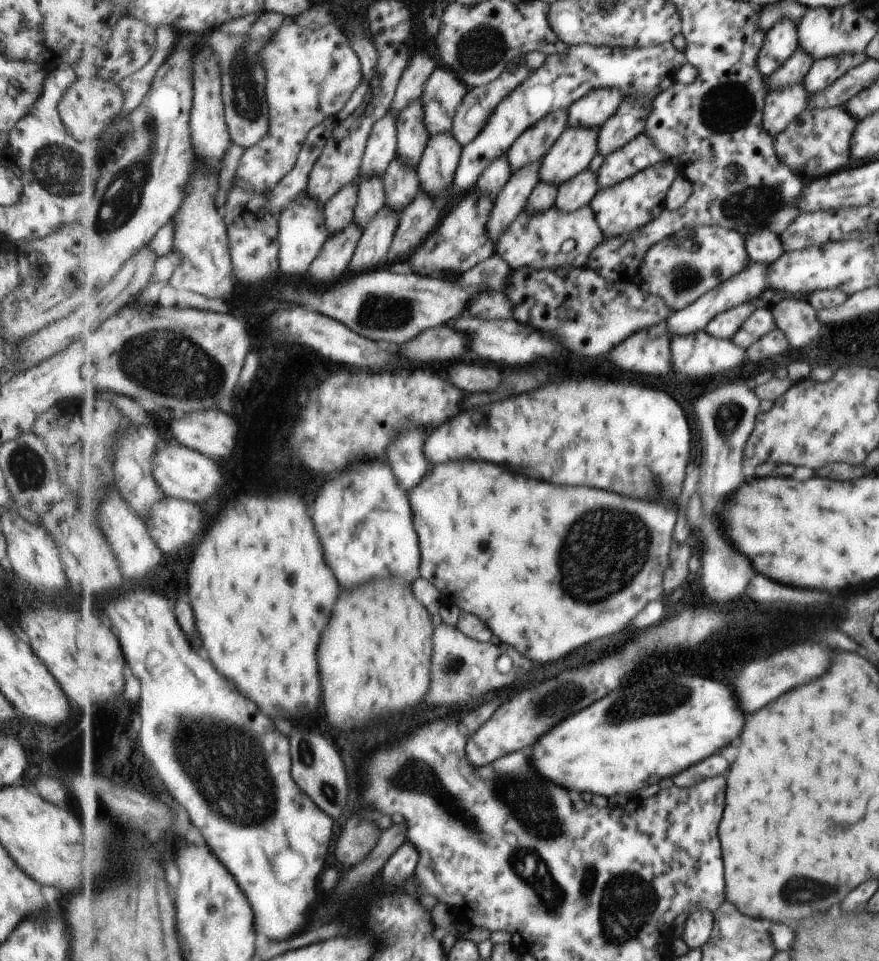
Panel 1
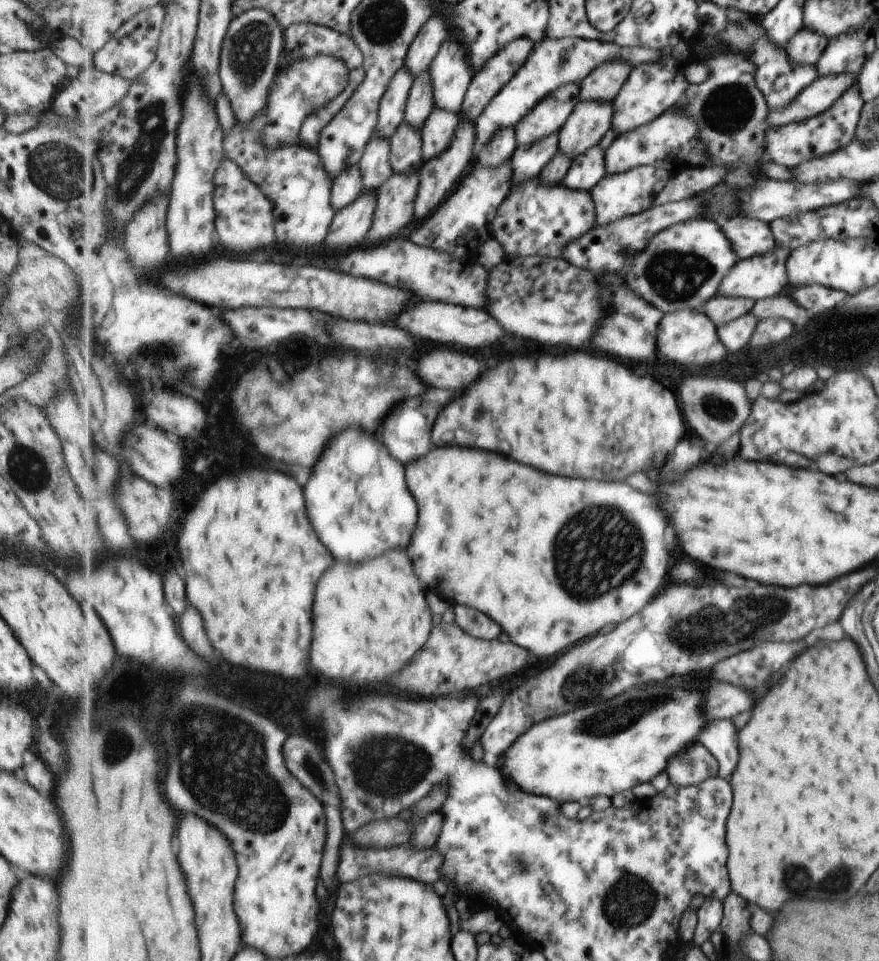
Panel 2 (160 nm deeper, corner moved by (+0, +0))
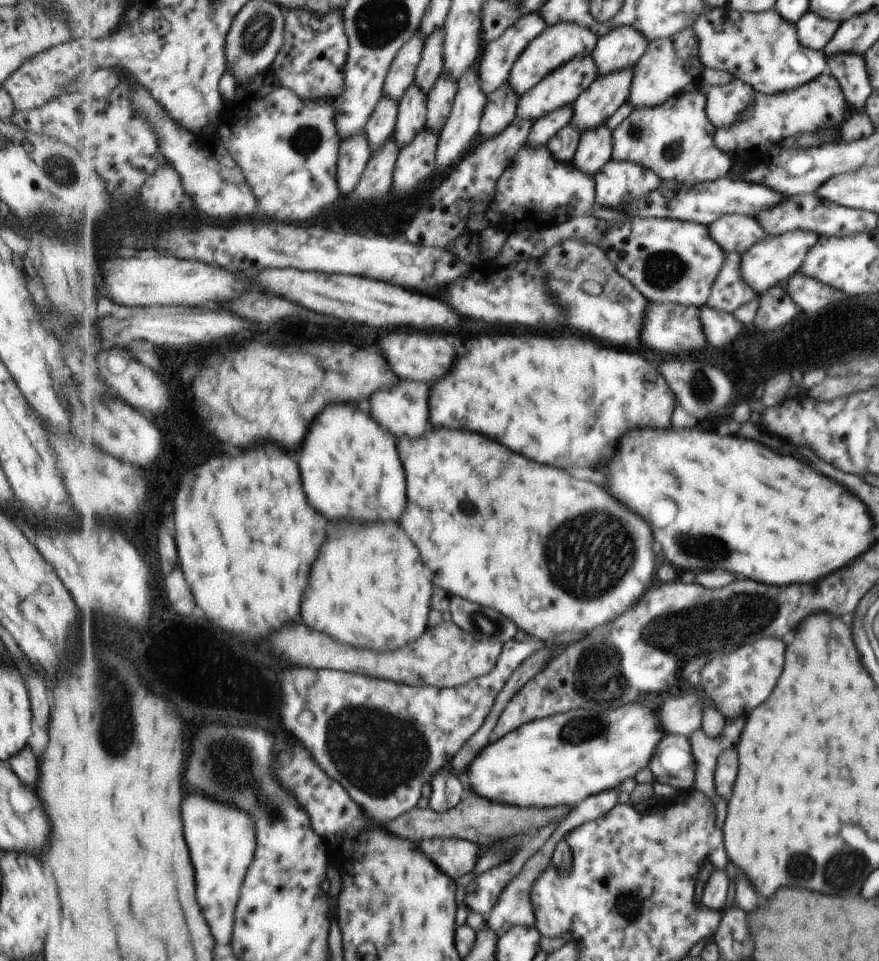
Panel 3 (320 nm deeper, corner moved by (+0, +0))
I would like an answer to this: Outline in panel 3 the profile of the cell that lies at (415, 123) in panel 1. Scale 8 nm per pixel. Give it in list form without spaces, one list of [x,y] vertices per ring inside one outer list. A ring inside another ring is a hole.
[[[437,29],[426,40],[422,59],[416,72],[417,83],[427,94],[433,88],[438,76],[444,72],[445,66],[445,29]]]

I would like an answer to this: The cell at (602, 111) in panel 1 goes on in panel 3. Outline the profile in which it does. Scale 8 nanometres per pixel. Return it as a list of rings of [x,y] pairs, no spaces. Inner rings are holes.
[[[620,26],[598,37],[593,58],[600,75],[608,75],[633,67],[645,56],[650,40],[635,27]]]

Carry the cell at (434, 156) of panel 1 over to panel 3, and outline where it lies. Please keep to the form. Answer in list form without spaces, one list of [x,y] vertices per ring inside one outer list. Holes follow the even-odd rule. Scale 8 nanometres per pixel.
[[[441,73],[428,92],[427,129],[440,134],[451,114],[457,93],[458,82],[451,75]]]

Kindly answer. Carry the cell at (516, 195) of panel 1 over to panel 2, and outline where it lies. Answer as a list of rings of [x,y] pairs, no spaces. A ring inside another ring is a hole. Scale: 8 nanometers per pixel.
[[[560,130],[531,146],[519,146],[512,156],[515,186],[520,187],[529,179],[539,177],[557,150],[560,150]]]

